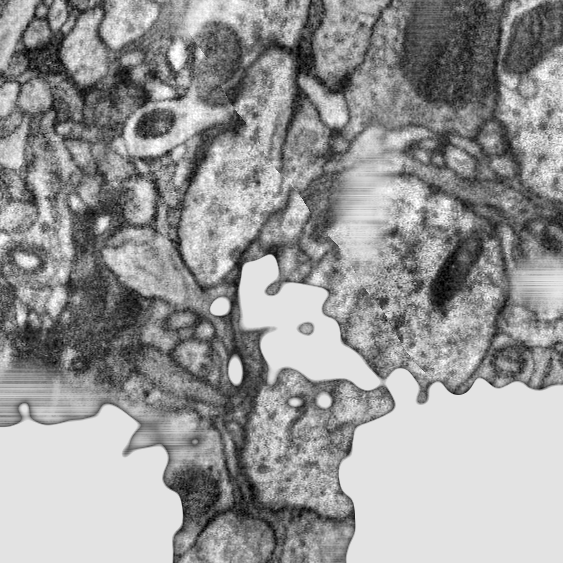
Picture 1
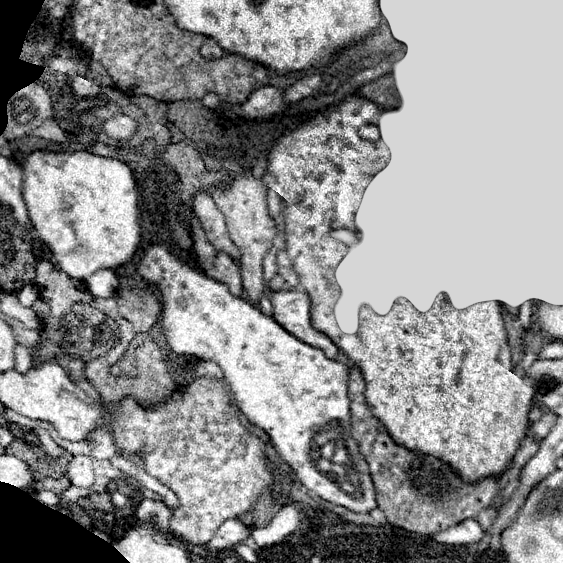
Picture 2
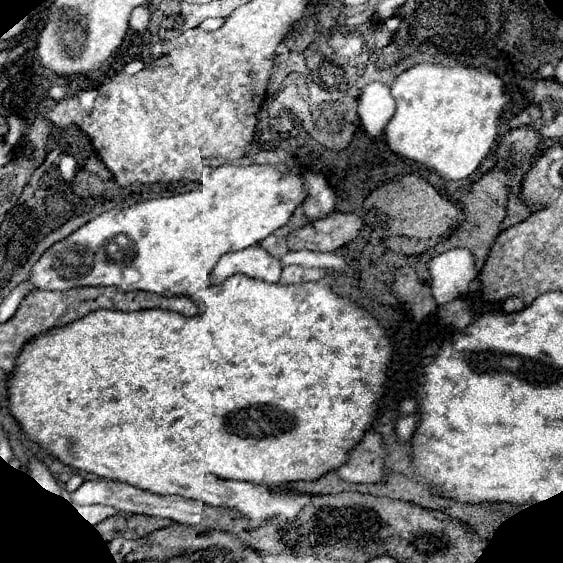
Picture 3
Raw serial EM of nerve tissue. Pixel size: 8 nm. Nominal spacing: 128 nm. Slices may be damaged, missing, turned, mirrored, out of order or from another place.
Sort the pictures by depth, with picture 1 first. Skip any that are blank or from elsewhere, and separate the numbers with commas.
1, 2, 3

